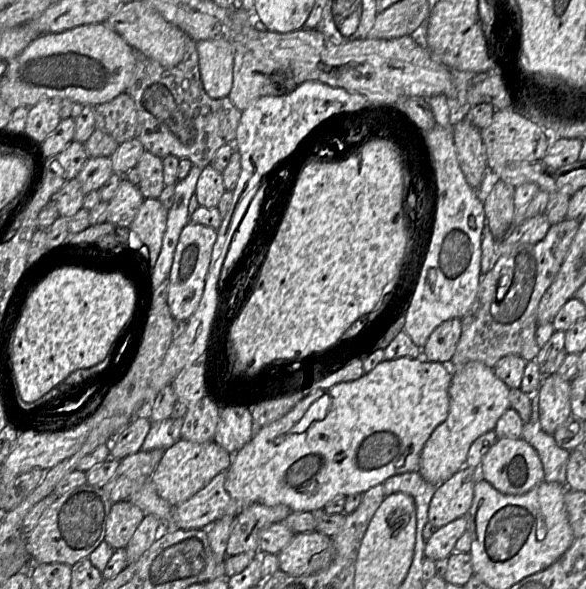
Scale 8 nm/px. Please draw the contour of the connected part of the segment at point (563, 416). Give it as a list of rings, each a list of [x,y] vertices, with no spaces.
[[[557,373],[542,378],[539,387],[538,412],[542,430],[553,435],[557,427],[562,424],[570,415],[570,380],[562,379]]]

